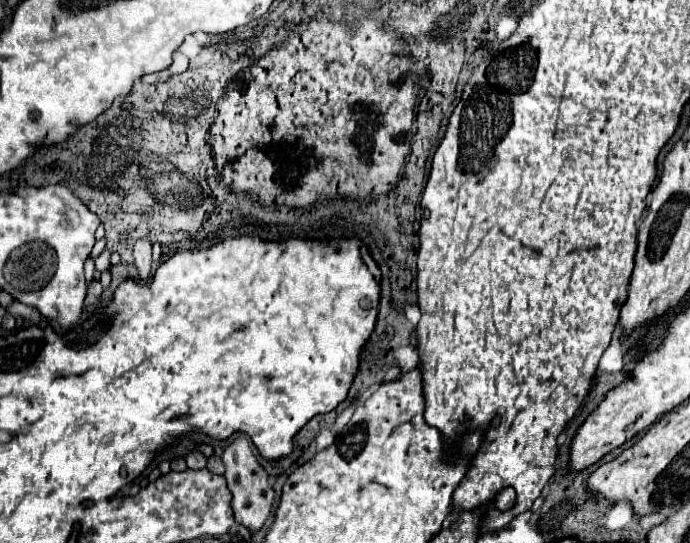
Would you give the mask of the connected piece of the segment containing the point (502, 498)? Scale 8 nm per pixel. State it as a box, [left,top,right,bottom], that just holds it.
[494,489,516,511]

